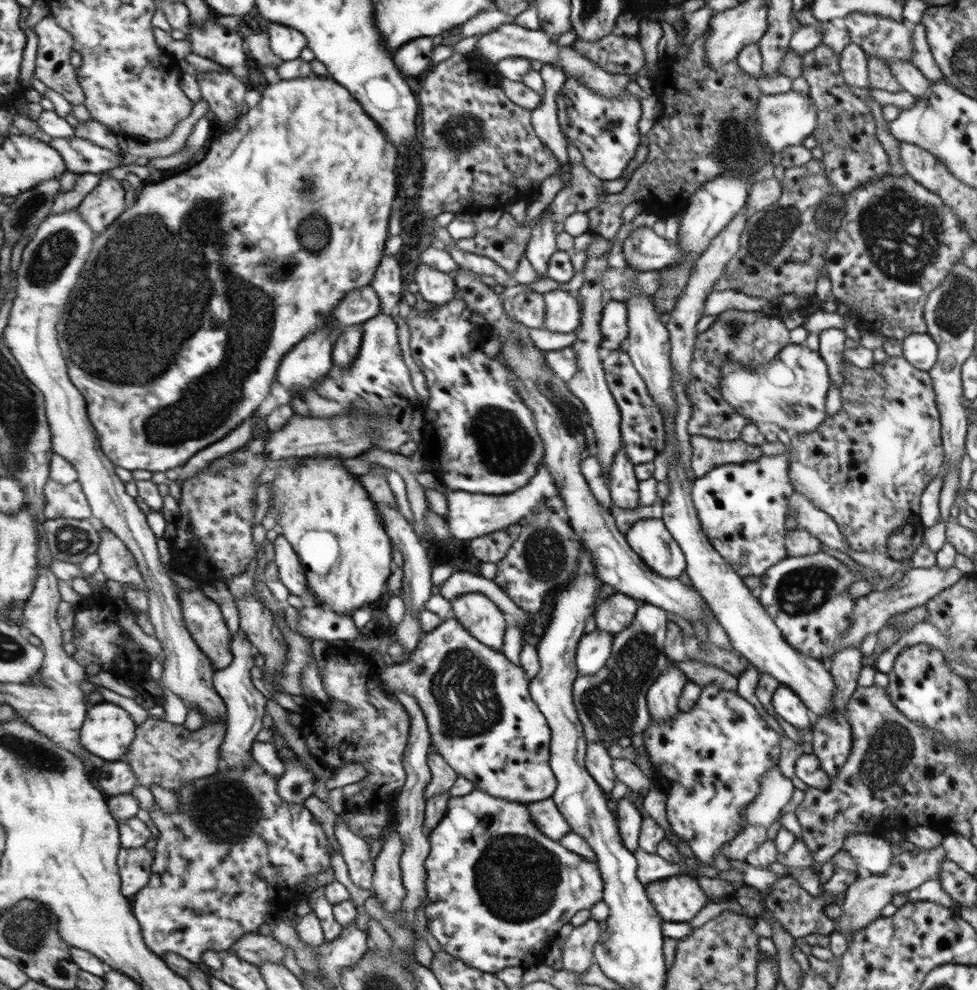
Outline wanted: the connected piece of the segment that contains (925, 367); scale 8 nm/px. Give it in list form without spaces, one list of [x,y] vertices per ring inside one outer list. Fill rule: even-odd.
[[[927,332],[908,335],[902,349],[902,356],[921,371],[929,371],[937,362],[936,341]]]

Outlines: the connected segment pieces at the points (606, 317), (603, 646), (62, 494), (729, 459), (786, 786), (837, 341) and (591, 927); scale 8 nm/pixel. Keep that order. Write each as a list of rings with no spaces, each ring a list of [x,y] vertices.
[[[609,299],[604,303],[603,311],[601,312],[600,322],[600,346],[610,350],[625,347],[626,340],[630,338],[630,309],[624,301]]]
[[[597,628],[588,634],[583,633],[575,656],[579,676],[590,676],[606,664],[612,652],[614,636]]]
[[[51,478],[45,492],[48,519],[62,517],[86,520],[94,516],[93,506],[79,481],[70,486],[64,486]]]
[[[691,435],[691,470],[693,476],[703,478],[710,470],[724,464],[744,464],[761,458],[762,451],[743,439],[721,441],[700,435]]]
[[[771,768],[760,780],[760,790],[756,798],[747,806],[747,824],[760,825],[768,828],[784,808],[790,807],[794,792],[792,780],[786,778],[780,768]]]
[[[828,328],[819,334],[820,348],[818,352],[828,363],[828,368],[831,369],[832,384],[841,386],[844,382],[844,375],[842,375],[842,366],[844,363],[844,350],[847,349],[844,345],[846,340],[846,333],[843,329]]]
[[[594,919],[575,927],[563,942],[561,956],[563,969],[577,974],[584,974],[590,970],[592,948],[600,937],[600,924]]]

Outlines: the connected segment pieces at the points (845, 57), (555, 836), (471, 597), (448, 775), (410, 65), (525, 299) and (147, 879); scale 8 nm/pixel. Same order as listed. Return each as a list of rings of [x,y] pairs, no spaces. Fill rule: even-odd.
[[[851,43],[839,54],[842,65],[842,73],[846,83],[856,88],[870,89],[868,83],[867,60],[868,55],[862,51],[860,46]]]
[[[552,798],[529,805],[535,824],[552,840],[559,841],[571,832],[571,825],[564,819],[563,813],[559,811],[558,805]]]
[[[470,592],[450,601],[454,617],[488,648],[502,652],[507,626],[505,613],[484,594]]]
[[[430,746],[427,763],[431,770],[430,783],[424,787],[425,800],[434,799],[435,796],[447,794],[452,788],[458,774],[456,771],[436,752],[434,746]]]
[[[422,37],[412,40],[393,54],[395,63],[399,64],[400,72],[404,72],[406,76],[416,76],[429,69],[435,49],[432,39]]]
[[[527,290],[510,300],[515,320],[530,328],[544,328],[547,318],[547,303],[542,293]]]
[[[152,845],[142,848],[126,848],[119,856],[123,875],[123,891],[133,899],[151,883],[154,875],[156,852]]]

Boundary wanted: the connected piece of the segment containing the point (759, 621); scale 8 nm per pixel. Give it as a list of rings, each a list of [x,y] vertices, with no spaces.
[[[672,434],[672,446],[674,446],[674,453],[668,460],[668,482],[670,483],[670,494],[663,500],[663,515],[662,521],[671,536],[678,542],[679,547],[683,548],[684,556],[687,556],[688,561],[688,578],[695,588],[695,590],[705,599],[709,605],[715,619],[717,620],[728,635],[730,644],[737,650],[738,654],[746,658],[752,666],[756,667],[763,673],[770,674],[781,682],[782,685],[793,689],[803,699],[803,702],[809,709],[811,709],[814,717],[822,718],[828,716],[834,710],[834,696],[836,694],[835,677],[832,676],[830,669],[824,664],[822,660],[806,656],[797,650],[792,644],[783,636],[782,630],[774,618],[767,612],[764,605],[759,601],[756,592],[752,592],[746,584],[744,584],[743,577],[732,568],[724,560],[723,555],[712,546],[709,538],[706,536],[706,530],[703,529],[702,522],[699,520],[699,513],[696,512],[694,498],[691,493],[694,491],[694,483],[690,480],[687,470],[682,465],[681,455],[678,453],[678,439],[675,434]]]

